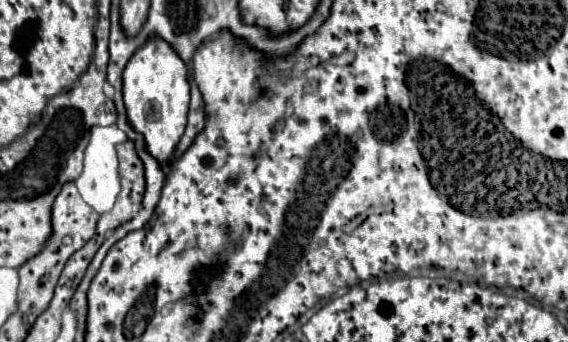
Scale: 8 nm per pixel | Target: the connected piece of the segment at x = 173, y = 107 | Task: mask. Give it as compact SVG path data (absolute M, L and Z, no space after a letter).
M149 38L135 50L123 70L123 98L131 126L145 136L147 150L161 164L167 164L187 124L189 78L187 64L163 38Z

